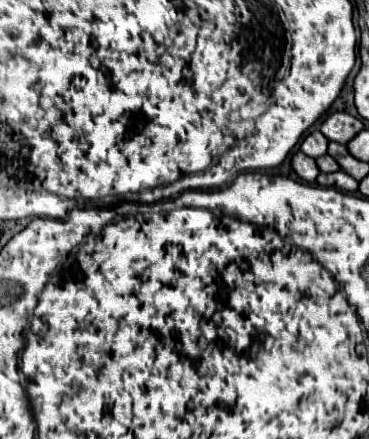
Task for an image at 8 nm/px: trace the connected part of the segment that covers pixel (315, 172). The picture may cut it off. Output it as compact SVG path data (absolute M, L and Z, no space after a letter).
M295 152L295 156L291 158L291 168L297 172L299 178L303 178L307 182L315 182L315 178L319 176L319 168L317 168L315 160L305 156L303 152Z

